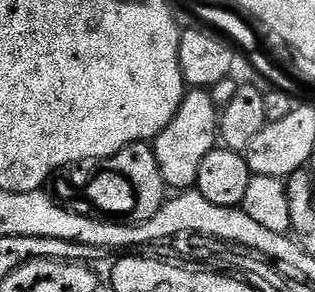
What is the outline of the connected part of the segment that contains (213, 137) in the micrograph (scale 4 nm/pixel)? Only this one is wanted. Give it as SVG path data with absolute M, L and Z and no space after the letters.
M187 89L168 128L164 128L164 132L160 132L152 142L156 164L160 164L160 176L171 191L185 192L197 183L204 156L208 156L208 152L212 152L219 145L219 121L220 108L212 100L209 90Z

